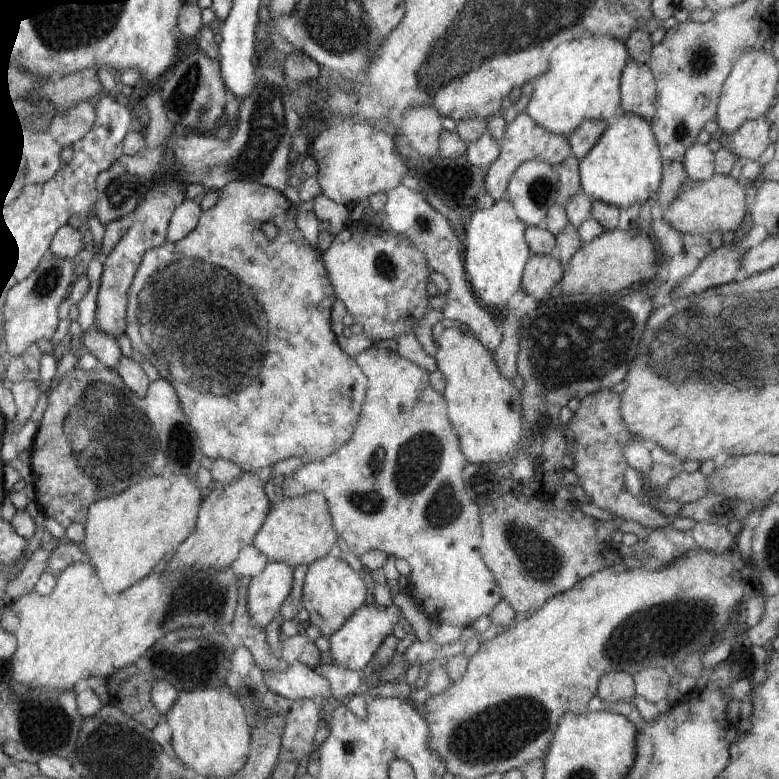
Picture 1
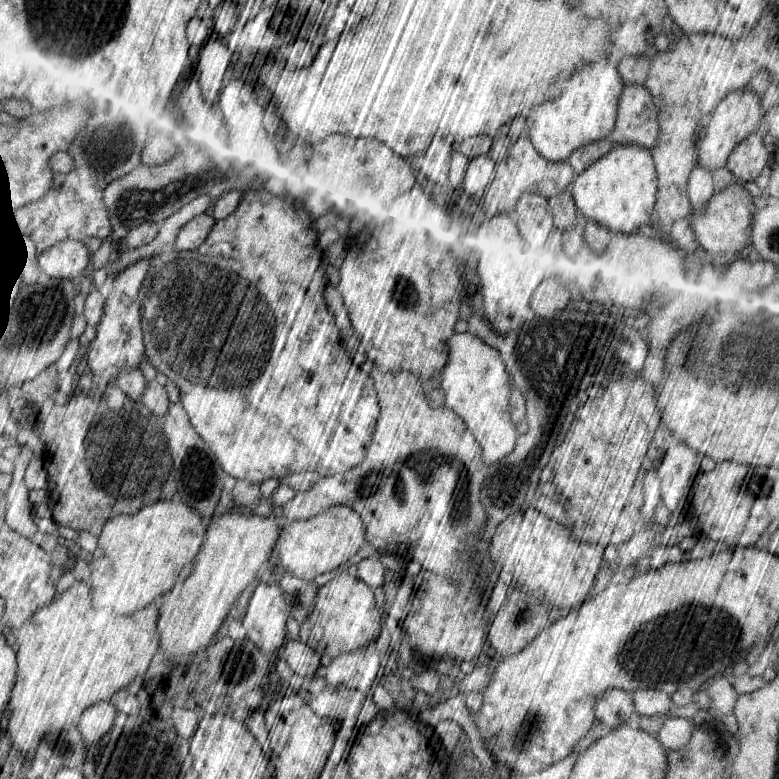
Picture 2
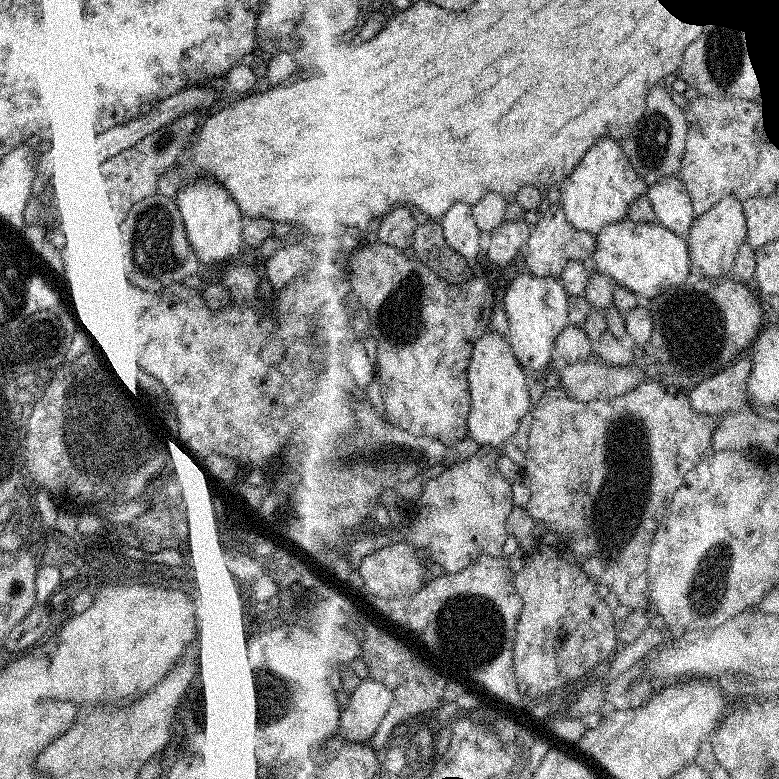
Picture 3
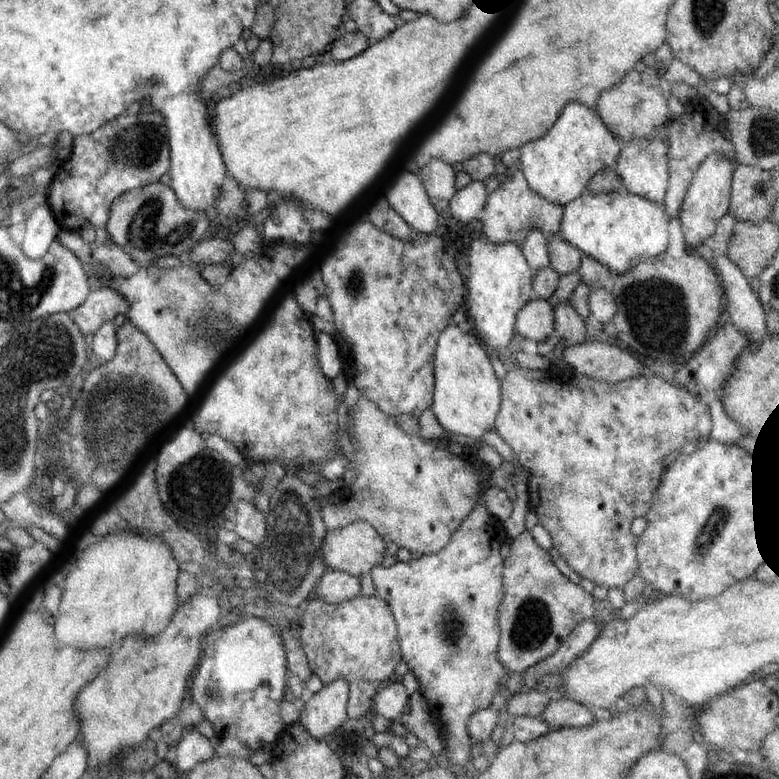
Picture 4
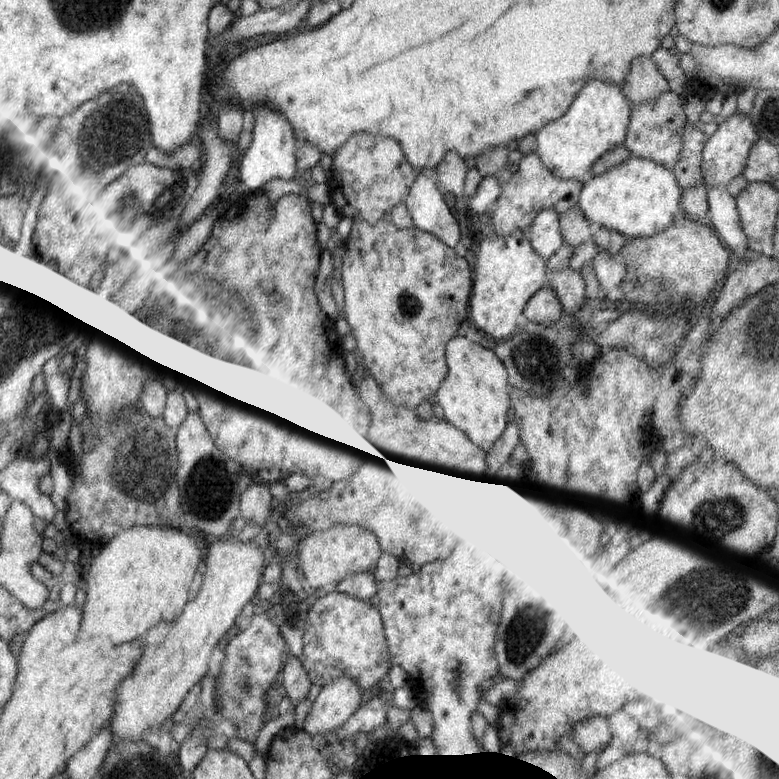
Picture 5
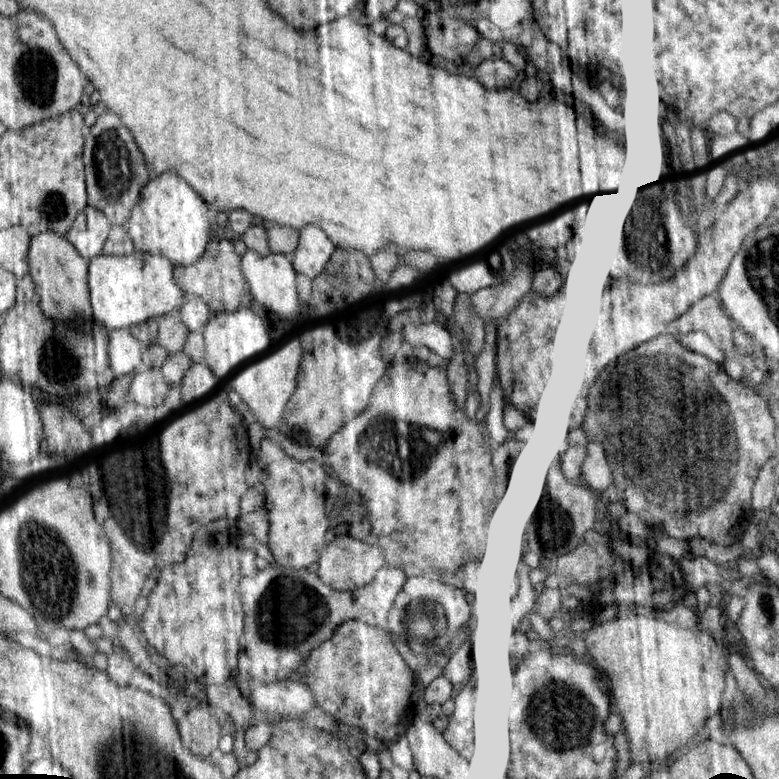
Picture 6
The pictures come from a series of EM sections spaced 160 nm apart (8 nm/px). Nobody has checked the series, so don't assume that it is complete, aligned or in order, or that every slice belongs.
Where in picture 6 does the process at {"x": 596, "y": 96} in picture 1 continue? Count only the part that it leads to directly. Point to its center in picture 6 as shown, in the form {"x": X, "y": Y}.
{"x": 169, "y": 220}

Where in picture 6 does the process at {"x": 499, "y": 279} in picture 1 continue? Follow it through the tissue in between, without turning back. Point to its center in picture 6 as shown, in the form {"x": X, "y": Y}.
{"x": 235, "y": 345}

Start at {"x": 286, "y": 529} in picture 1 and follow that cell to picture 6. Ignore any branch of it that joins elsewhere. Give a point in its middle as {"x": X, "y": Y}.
{"x": 345, "y": 564}

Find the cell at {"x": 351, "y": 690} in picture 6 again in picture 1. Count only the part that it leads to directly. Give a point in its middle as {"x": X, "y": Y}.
{"x": 331, "y": 589}

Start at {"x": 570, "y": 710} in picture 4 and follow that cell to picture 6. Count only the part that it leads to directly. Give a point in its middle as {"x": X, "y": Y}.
{"x": 199, "y": 730}

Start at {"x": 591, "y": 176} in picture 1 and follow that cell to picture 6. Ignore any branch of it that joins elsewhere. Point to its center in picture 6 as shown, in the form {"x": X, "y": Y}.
{"x": 125, "y": 291}

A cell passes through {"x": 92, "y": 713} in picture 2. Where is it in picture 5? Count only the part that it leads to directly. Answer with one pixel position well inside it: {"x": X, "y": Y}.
{"x": 86, "y": 765}

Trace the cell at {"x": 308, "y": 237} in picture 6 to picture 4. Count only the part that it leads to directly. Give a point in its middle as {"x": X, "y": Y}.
{"x": 403, "y": 191}

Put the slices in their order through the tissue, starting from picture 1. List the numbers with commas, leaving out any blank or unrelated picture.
1, 2, 5, 4, 3, 6

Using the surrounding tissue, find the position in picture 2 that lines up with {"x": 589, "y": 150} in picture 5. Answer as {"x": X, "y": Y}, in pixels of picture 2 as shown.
{"x": 582, "y": 160}

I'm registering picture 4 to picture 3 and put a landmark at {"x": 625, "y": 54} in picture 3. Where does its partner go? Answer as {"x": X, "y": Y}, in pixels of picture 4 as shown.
{"x": 601, "y": 43}

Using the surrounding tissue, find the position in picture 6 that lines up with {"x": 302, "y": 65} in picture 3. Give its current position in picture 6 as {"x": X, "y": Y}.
{"x": 486, "y": 57}

